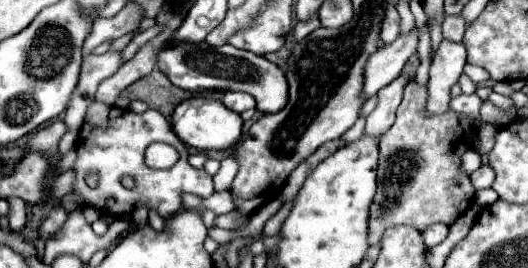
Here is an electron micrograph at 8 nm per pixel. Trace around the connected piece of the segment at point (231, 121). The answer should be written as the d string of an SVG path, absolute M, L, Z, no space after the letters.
M191 98L181 102L171 116L173 132L187 144L197 150L229 150L233 148L243 132L243 118L237 112L225 108L219 100L213 98Z

